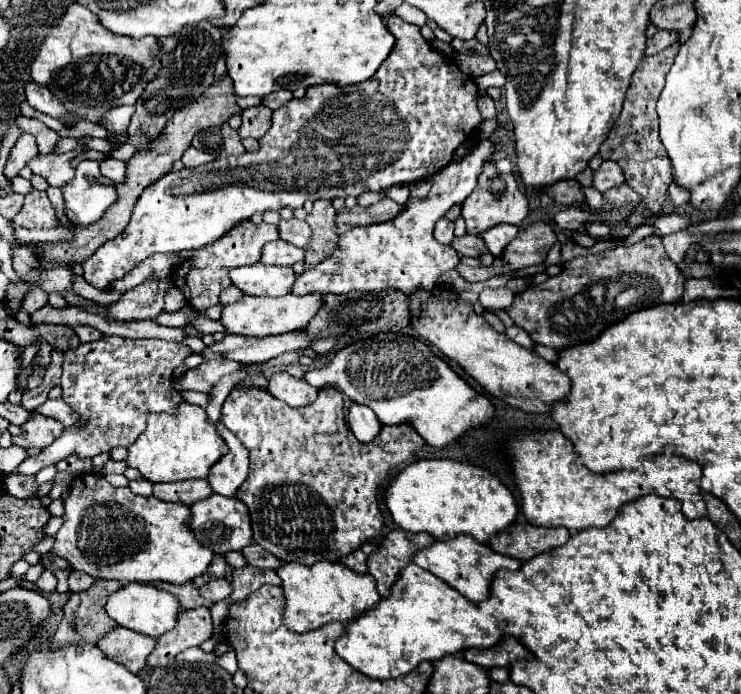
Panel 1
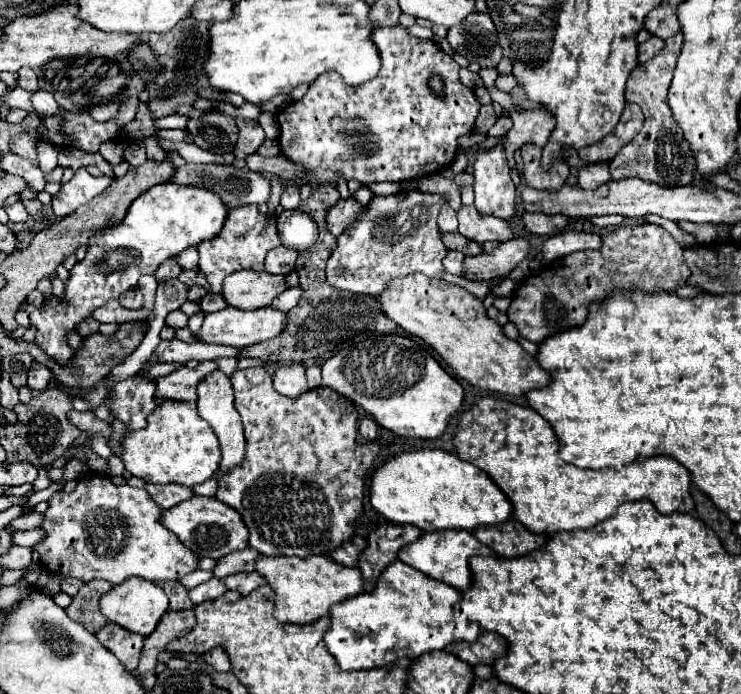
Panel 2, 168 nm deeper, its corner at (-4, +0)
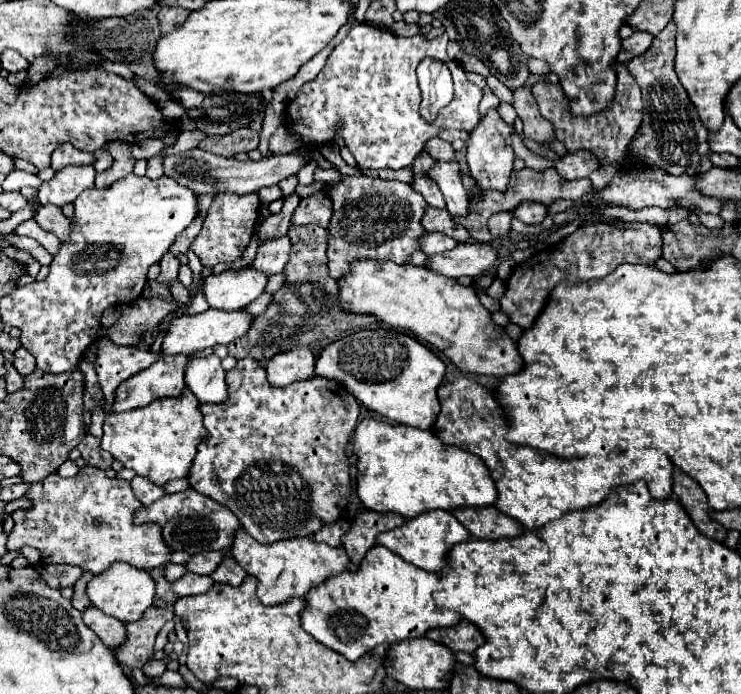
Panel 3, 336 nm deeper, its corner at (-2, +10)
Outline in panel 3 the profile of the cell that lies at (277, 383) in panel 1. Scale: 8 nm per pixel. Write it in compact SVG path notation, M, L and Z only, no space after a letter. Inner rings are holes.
M296 347L272 357L266 365L268 381L274 387L286 387L294 381L314 377L314 353L310 347Z

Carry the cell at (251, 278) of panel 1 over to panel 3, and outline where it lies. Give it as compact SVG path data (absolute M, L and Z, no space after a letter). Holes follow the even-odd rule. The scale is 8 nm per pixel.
M252 267L210 275L204 279L204 297L212 309L238 311L264 291L266 279L264 273L256 273Z

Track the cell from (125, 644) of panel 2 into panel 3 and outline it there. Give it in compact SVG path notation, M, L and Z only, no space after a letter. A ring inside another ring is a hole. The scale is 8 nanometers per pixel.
M88 607L82 613L82 617L84 617L84 623L102 639L104 645L112 647L112 645L120 645L120 641L124 641L124 623L118 621L116 617L110 617L96 607Z

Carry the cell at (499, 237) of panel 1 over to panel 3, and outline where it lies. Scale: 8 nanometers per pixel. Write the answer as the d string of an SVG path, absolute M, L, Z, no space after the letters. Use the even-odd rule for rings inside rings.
M436 161L430 167L428 177L440 187L448 213L452 217L464 217L468 213L470 199L462 187L462 171L458 161Z

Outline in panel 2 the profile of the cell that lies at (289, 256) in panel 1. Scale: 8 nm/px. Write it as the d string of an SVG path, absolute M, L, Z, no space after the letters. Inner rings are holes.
M284 245L274 247L266 255L264 271L274 273L274 275L288 275L296 267L296 257L298 257L298 251L294 251L294 249L288 249Z

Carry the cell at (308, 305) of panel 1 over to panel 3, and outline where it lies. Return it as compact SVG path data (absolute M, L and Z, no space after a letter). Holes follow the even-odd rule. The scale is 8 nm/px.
M208 309L200 315L176 317L168 323L168 329L166 329L164 341L162 341L162 351L166 355L192 355L200 349L214 347L214 345L220 345L220 343L228 345L230 341L234 341L236 337L242 337L248 331L250 321L254 321L254 317L244 313L244 311L224 313L224 311L218 311L218 309Z

